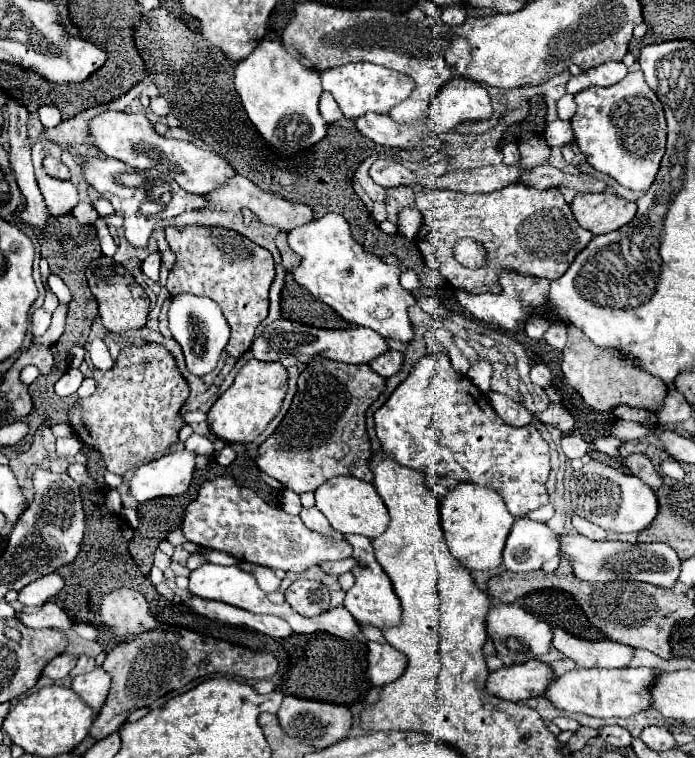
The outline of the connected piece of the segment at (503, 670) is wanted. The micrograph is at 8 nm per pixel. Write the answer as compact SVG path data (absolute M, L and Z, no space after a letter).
M529 660L523 664L501 666L487 678L487 690L503 700L519 702L533 696L541 696L553 682L551 668L541 660Z

